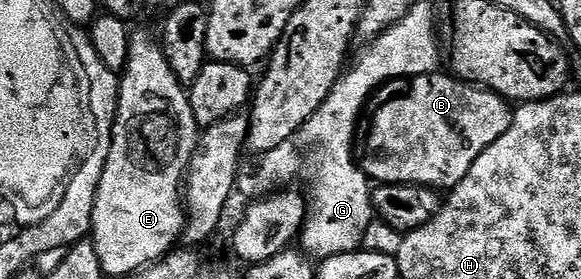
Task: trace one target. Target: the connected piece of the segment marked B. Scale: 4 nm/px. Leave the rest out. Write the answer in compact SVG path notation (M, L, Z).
M437 71L423 77L411 78L412 90L388 101L372 117L372 130L368 133L368 146L364 149L362 168L369 182L381 185L425 185L437 191L451 191L466 171L474 167L474 159L494 143L512 122L513 106L499 93L461 81L447 72Z

